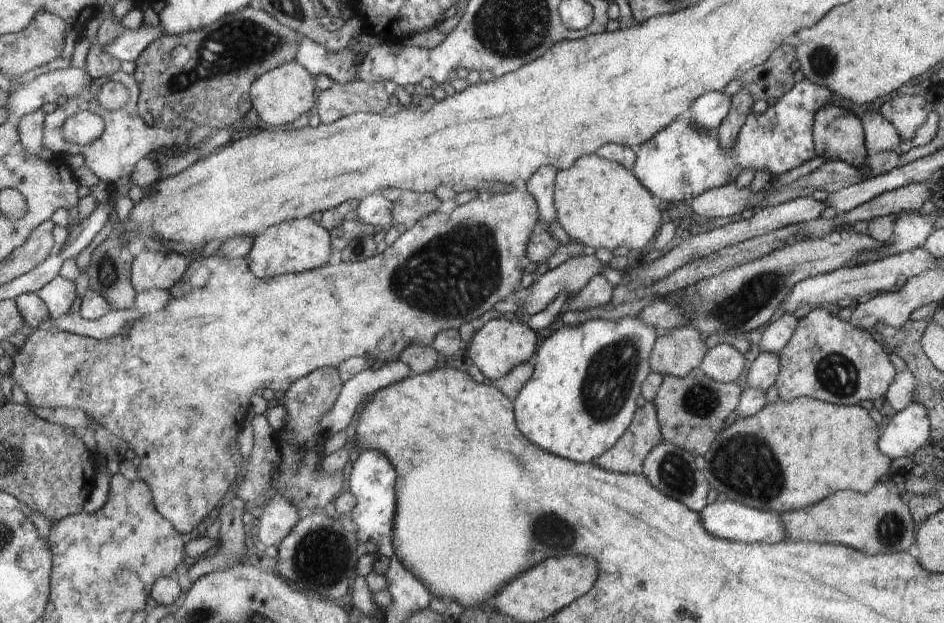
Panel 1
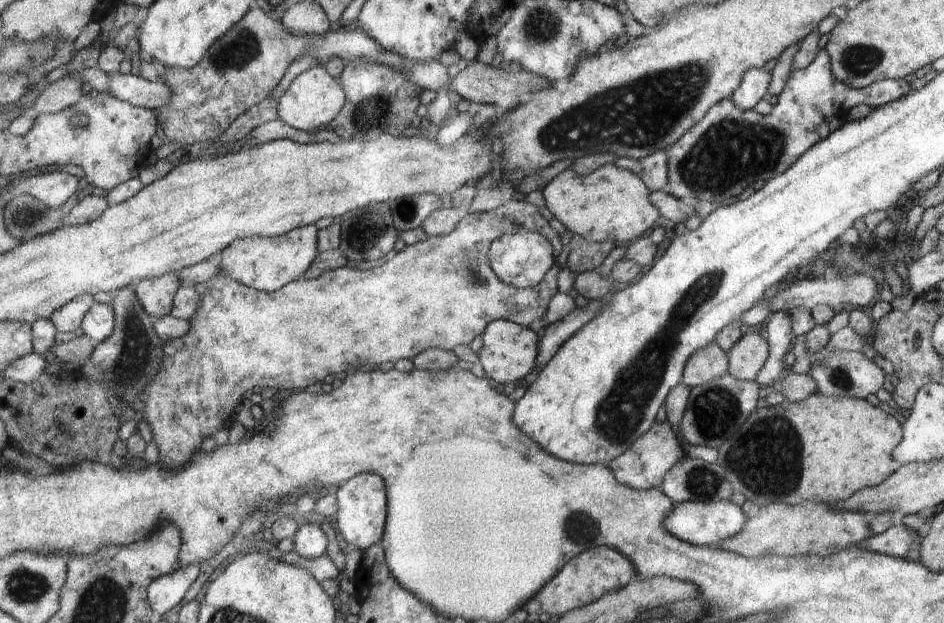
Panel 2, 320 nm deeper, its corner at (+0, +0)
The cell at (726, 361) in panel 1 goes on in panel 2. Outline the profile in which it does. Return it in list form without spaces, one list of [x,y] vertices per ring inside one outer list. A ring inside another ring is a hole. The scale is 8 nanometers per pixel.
[[[746,333],[734,344],[728,355],[730,375],[745,381],[755,381],[768,358],[769,346],[761,335]]]

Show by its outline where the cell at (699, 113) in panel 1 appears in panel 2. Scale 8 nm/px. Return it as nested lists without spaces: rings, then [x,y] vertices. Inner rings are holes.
[[[760,67],[759,69],[748,69],[742,84],[731,96],[740,109],[752,110],[760,100],[768,98],[771,86],[771,72]]]

